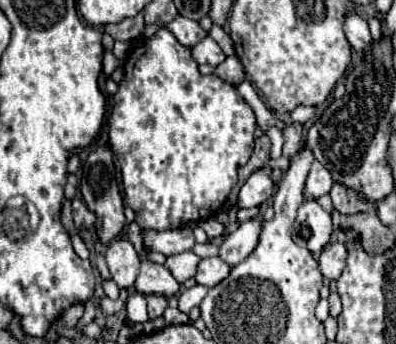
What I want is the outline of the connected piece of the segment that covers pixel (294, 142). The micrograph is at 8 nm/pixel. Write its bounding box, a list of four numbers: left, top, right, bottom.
[281,125,304,160]

